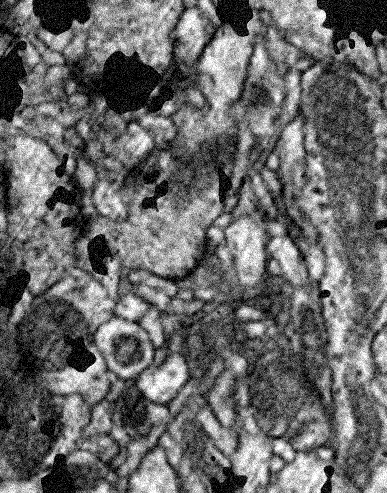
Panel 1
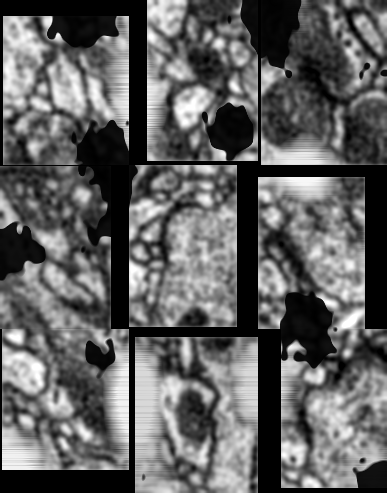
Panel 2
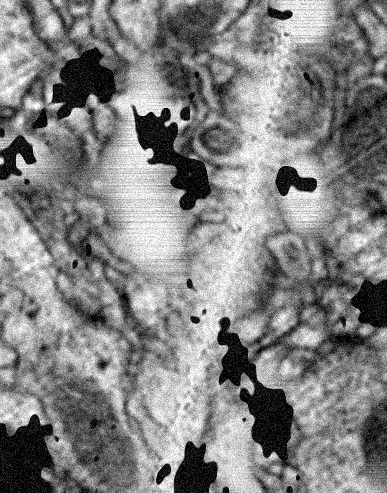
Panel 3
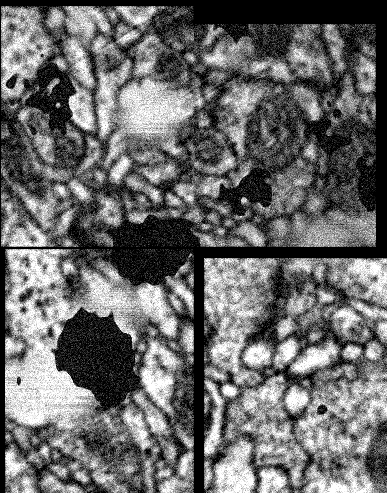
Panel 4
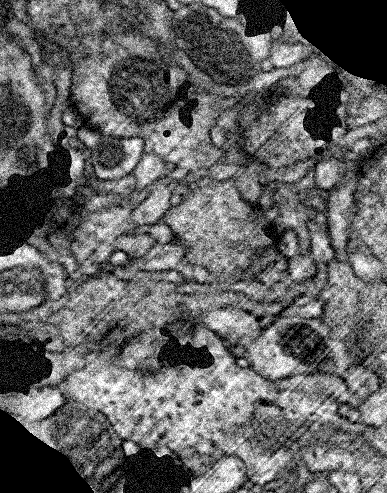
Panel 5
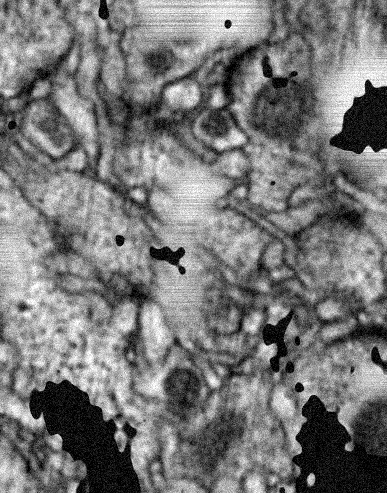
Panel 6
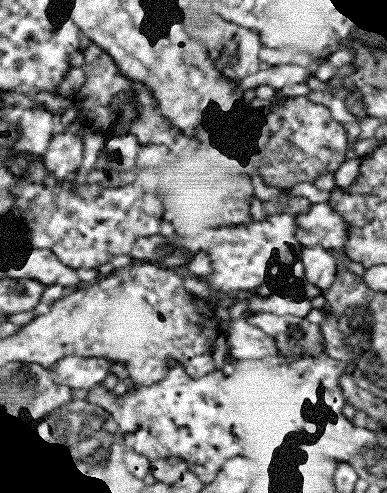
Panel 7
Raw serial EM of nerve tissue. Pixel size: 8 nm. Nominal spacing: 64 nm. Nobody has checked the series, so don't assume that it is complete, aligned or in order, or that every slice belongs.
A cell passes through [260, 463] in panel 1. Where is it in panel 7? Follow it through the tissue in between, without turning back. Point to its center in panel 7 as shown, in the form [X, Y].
[42, 264]

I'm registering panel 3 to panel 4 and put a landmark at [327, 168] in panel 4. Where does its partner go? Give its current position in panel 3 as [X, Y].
[341, 132]

